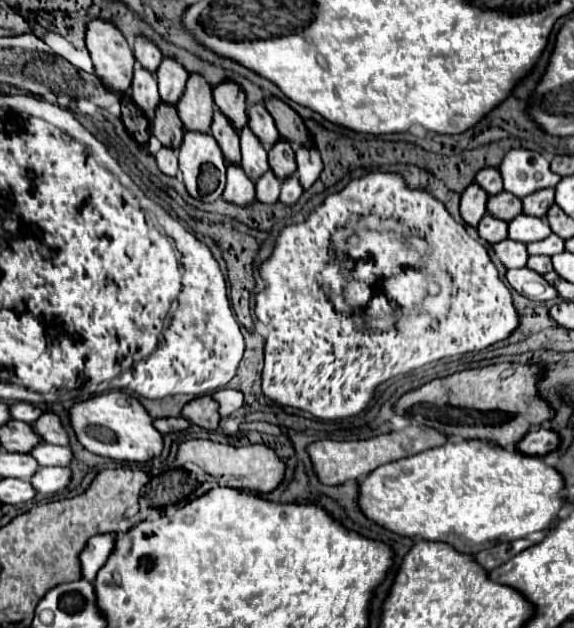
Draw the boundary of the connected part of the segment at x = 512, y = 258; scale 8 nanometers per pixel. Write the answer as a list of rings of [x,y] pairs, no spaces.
[[[510,238],[494,244],[494,250],[506,268],[524,268],[530,258],[526,244],[510,240]]]

